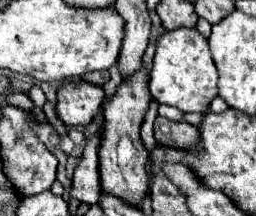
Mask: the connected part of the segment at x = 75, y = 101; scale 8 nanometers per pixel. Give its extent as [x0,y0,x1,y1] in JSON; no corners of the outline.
[58,81,106,127]

